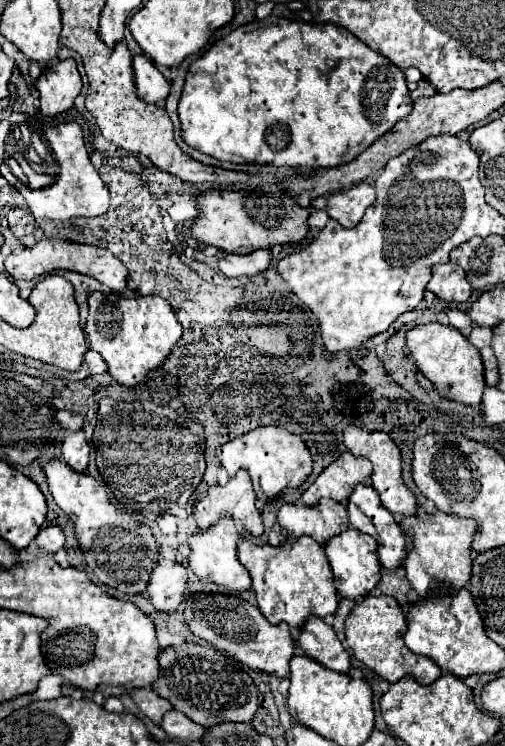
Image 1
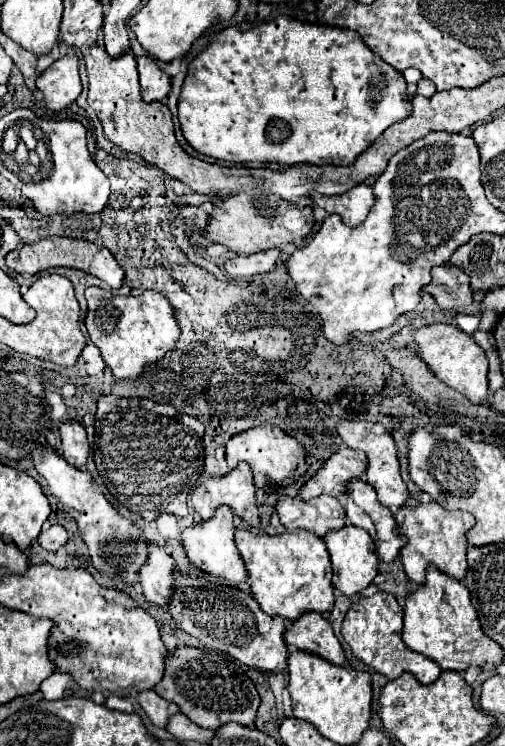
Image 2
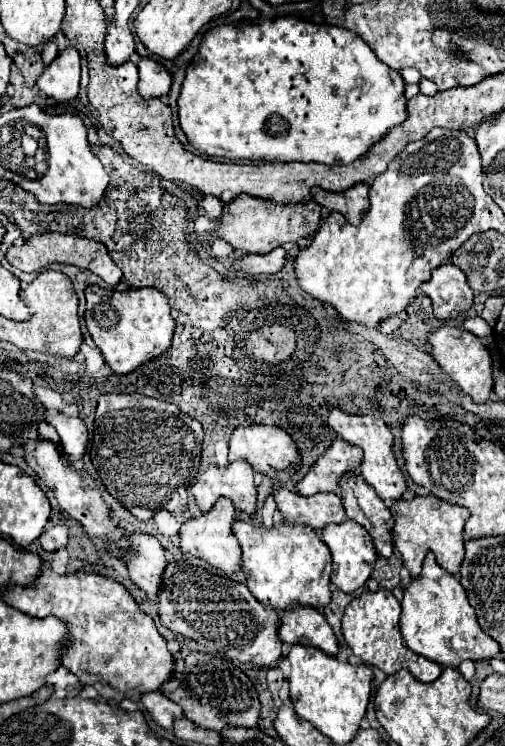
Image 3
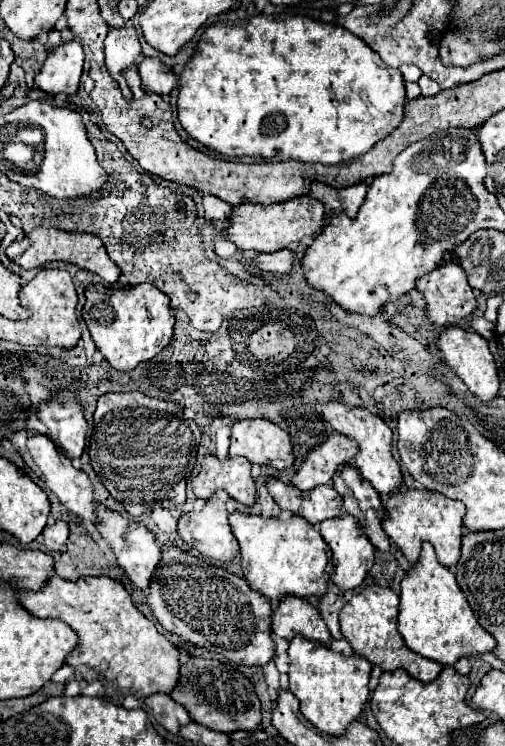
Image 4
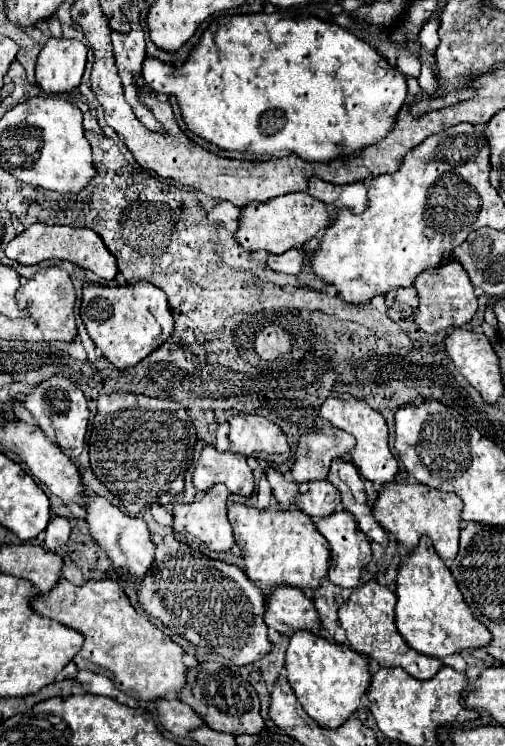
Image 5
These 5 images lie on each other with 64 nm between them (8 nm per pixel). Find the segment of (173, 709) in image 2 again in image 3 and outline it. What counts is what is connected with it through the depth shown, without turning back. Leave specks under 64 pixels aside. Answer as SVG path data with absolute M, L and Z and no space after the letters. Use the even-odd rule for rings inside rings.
M148 692L142 696L142 704L144 708L150 712L150 716L154 718L154 722L166 730L172 730L174 728L174 720L180 720L184 718L182 714L182 708L168 700L166 696L162 696L160 692Z

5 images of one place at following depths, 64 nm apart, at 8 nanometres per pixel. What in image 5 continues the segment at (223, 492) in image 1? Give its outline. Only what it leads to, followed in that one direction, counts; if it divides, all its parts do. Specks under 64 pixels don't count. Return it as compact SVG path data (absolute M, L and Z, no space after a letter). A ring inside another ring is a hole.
M212 444L202 448L192 482L196 490L208 490L212 484L222 482L230 492L242 496L250 496L254 490L252 470L246 464L246 458L232 450L220 452Z

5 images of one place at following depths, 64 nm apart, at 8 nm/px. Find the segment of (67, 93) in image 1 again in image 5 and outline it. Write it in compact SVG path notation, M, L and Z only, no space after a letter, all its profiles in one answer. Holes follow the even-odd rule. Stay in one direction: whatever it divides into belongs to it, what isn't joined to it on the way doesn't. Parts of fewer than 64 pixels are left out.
M48 38L38 54L36 84L46 94L62 94L78 86L84 74L88 48L80 40Z

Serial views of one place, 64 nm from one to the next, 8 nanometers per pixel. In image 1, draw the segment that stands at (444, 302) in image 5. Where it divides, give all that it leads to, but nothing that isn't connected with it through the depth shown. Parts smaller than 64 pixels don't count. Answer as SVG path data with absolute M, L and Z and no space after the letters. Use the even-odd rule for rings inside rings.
M452 262L432 268L432 280L428 282L426 288L450 306L466 304L472 296L472 288L468 284L466 272Z

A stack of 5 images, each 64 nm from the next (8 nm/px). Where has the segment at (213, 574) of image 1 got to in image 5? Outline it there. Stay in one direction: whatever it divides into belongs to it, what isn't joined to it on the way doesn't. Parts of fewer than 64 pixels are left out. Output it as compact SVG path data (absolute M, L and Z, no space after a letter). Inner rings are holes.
M216 484L206 492L198 492L192 502L174 504L172 506L174 532L186 536L188 540L204 542L210 550L216 550L216 552L230 550L234 546L234 534L232 534L232 526L226 516L226 498L228 498L228 490L222 484Z

